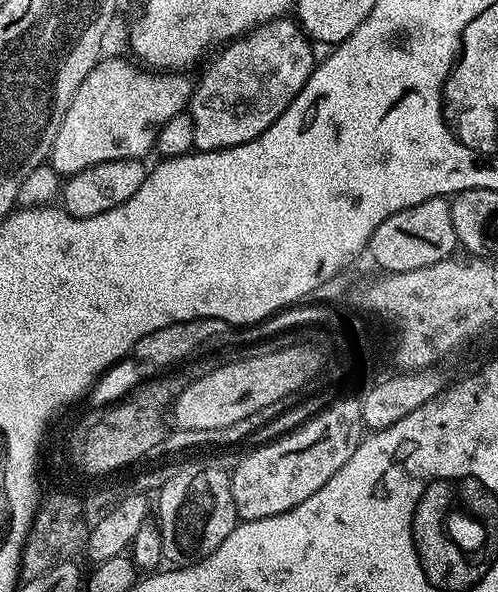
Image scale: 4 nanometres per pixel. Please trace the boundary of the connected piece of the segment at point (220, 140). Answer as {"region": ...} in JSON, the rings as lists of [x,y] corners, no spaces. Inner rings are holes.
{"region":[[[283,17],[262,24],[241,39],[233,40],[218,53],[220,55],[211,63],[199,83],[197,80],[188,105],[195,130],[193,137],[195,150],[219,151],[254,140],[264,129],[268,129],[272,121],[299,95],[300,89],[314,71],[316,62],[311,40],[295,20],[289,19],[291,18]]]}

